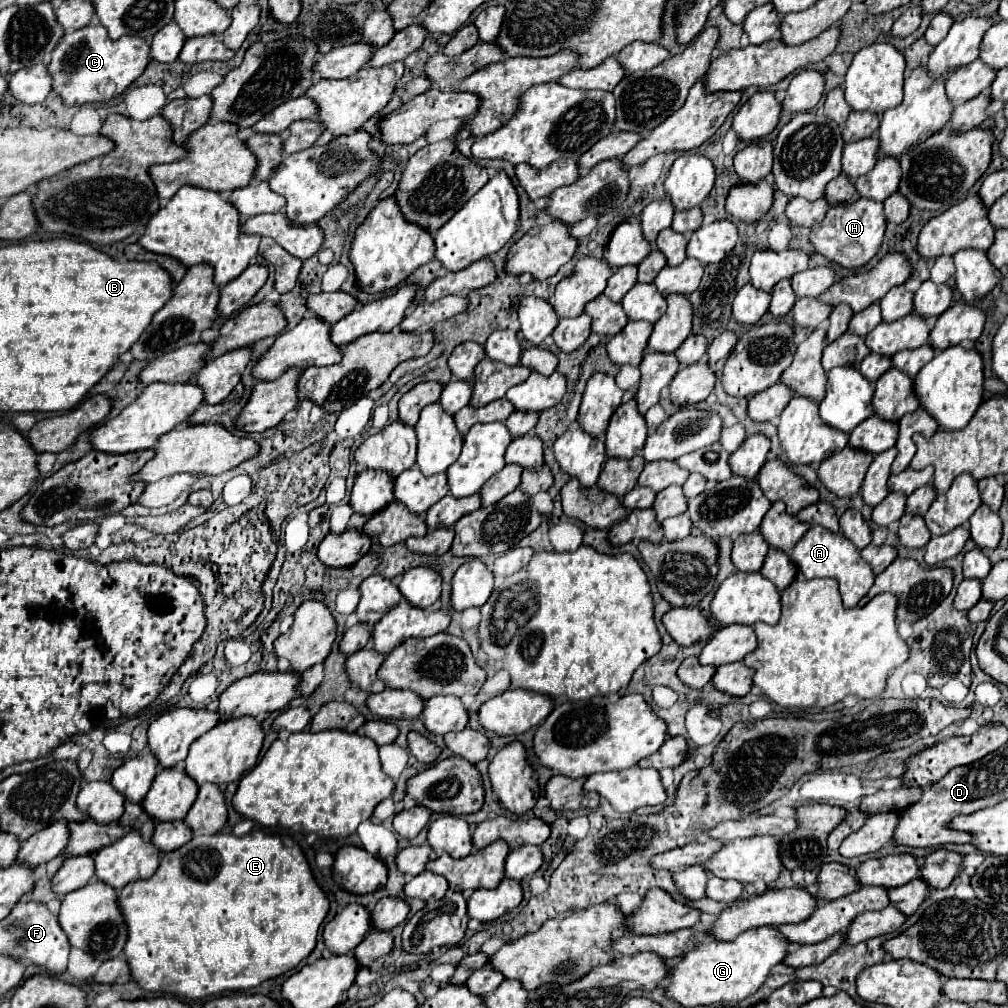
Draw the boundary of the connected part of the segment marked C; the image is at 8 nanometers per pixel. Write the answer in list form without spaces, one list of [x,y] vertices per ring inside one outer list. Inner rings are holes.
[[[91,23],[79,31],[65,33],[63,41],[53,51],[49,73],[53,77],[53,91],[65,101],[65,105],[107,103],[119,97],[147,67],[149,45],[145,39],[129,35],[111,41],[107,29],[99,23]]]

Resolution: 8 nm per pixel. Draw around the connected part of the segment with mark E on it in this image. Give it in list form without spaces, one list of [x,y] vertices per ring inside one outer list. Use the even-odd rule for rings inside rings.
[[[261,829],[251,831],[245,837],[235,837],[233,833],[215,833],[209,837],[195,835],[185,847],[179,847],[171,853],[163,853],[161,865],[153,877],[131,881],[129,885],[125,885],[119,893],[119,905],[121,905],[123,917],[125,917],[125,923],[129,929],[125,957],[129,961],[133,979],[145,991],[173,993],[173,995],[183,997],[183,999],[203,999],[203,997],[219,995],[225,991],[247,991],[247,989],[253,989],[267,979],[279,977],[281,973],[295,969],[315,949],[319,927],[329,911],[329,899],[323,893],[323,889],[319,887],[319,883],[315,881],[313,871],[309,867],[309,861],[305,857],[303,849],[299,847],[299,843],[293,841],[293,837],[287,833],[277,835],[277,833],[269,833],[269,831],[261,831]]]

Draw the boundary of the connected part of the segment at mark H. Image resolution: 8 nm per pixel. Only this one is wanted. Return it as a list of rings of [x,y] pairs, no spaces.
[[[859,199],[849,205],[835,205],[825,215],[823,223],[811,231],[811,243],[819,253],[823,253],[831,263],[857,269],[865,265],[879,249],[885,233],[885,213],[883,203],[871,201],[871,199]]]

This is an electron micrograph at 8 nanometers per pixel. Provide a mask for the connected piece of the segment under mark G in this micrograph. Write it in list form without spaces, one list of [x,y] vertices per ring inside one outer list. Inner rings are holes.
[[[757,927],[741,933],[735,941],[709,941],[685,953],[685,957],[669,969],[665,995],[683,1005],[713,1005],[713,1003],[739,1003],[753,995],[769,977],[773,965],[787,955],[787,941],[777,935],[775,927]]]

